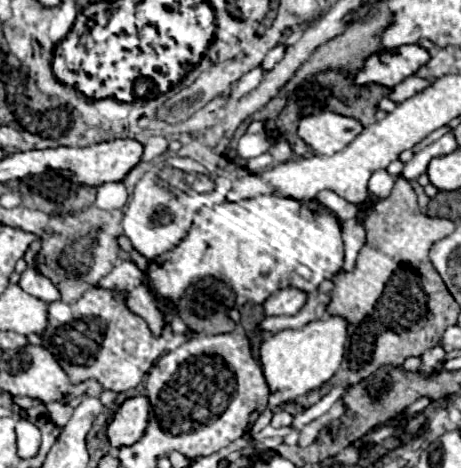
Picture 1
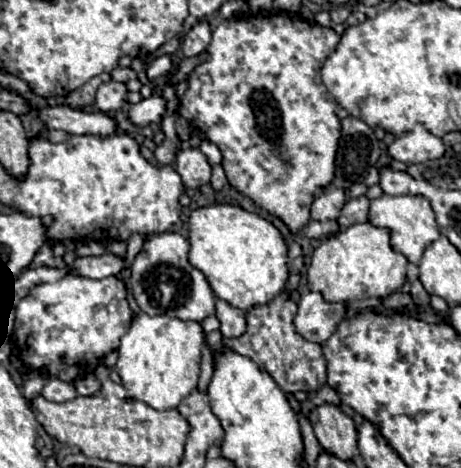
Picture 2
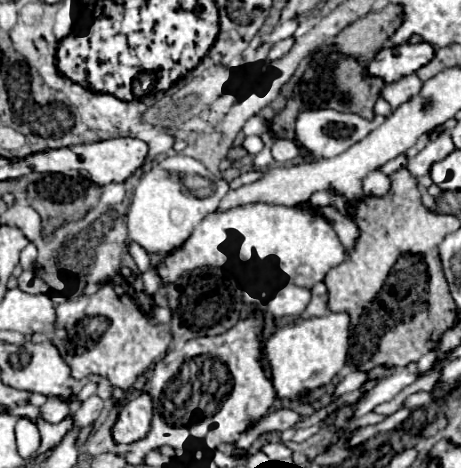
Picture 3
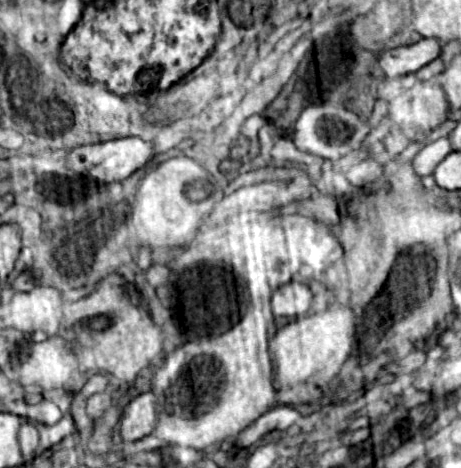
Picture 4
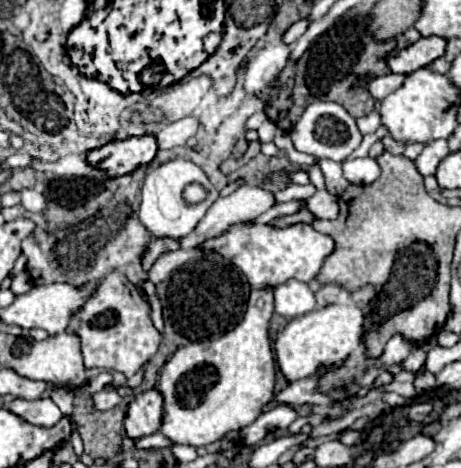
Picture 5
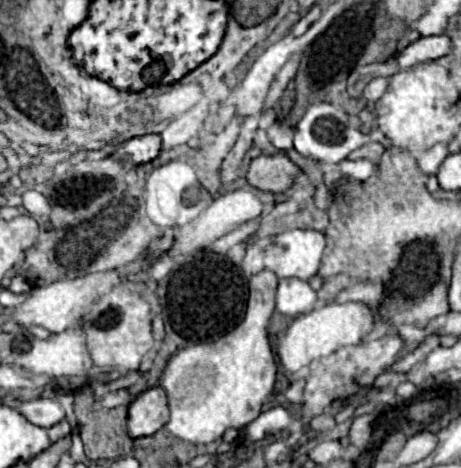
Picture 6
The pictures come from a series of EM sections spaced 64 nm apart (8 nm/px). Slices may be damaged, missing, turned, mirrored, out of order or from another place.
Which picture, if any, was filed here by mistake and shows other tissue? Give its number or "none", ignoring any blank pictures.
2

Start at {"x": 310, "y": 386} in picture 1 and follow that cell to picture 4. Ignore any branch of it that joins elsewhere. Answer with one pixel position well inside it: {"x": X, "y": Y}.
{"x": 313, "y": 349}

